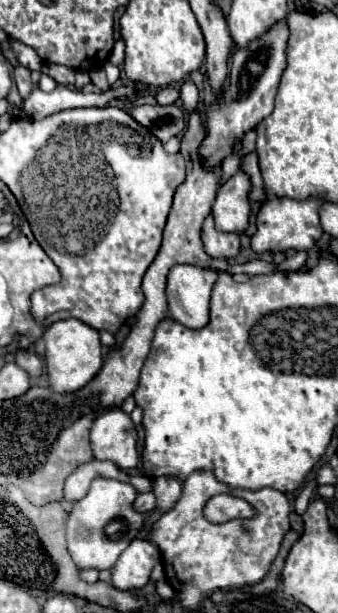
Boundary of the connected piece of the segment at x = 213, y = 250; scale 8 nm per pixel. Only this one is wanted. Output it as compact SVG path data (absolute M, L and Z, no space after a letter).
M207 216L203 222L203 244L205 252L213 258L233 258L239 252L239 234L215 230L213 218Z

